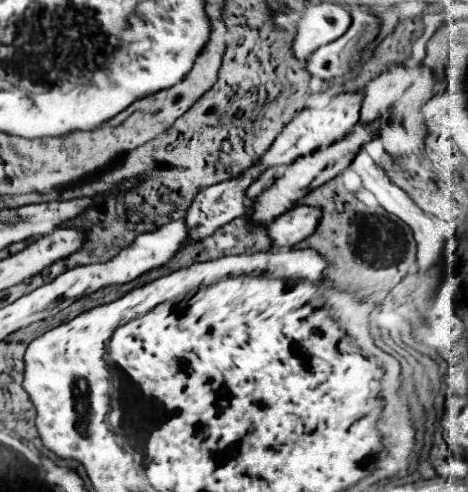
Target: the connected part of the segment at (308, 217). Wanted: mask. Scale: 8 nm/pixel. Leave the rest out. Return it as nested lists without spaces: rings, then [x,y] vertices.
[[[295,205],[289,209],[285,215],[277,217],[267,227],[267,235],[271,239],[271,247],[281,249],[281,247],[293,247],[305,237],[313,233],[319,221],[319,209],[305,207],[305,205]]]

